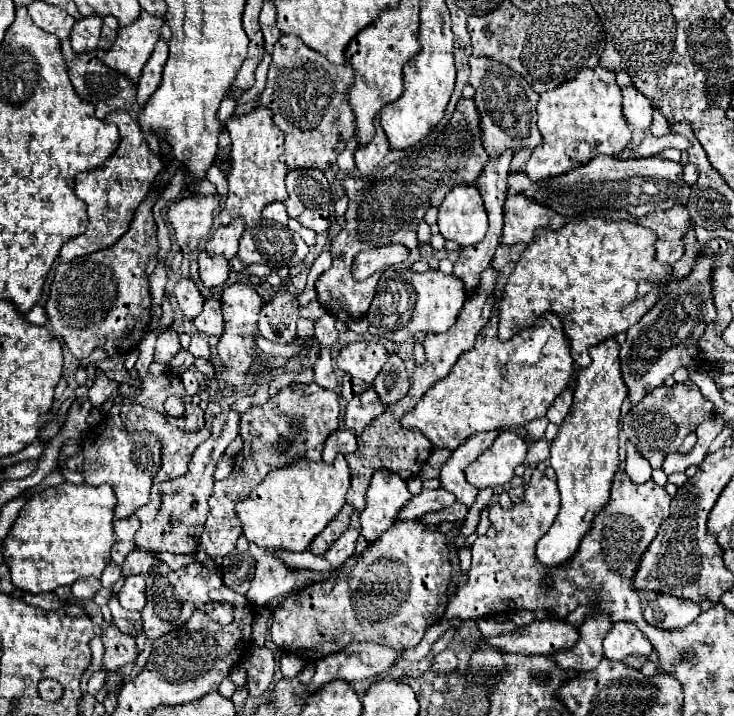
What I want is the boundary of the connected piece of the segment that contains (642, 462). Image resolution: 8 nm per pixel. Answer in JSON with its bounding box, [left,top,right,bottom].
[626,441,652,482]

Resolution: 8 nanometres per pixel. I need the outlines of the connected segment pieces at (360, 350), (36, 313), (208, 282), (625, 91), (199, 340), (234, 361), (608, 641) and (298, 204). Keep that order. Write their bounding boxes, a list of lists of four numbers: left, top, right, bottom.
[[336,342,388,384],[26,304,48,324],[198,250,230,288],[622,84,652,130],[188,336,210,358],[218,284,262,388],[604,622,652,660],[286,170,330,234]]

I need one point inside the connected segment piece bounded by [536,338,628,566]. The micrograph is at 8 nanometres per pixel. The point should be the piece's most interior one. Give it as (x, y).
(585, 451)

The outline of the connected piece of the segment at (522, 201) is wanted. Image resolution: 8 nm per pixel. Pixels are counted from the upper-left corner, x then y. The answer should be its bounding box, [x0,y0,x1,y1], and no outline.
[500,196,564,246]

